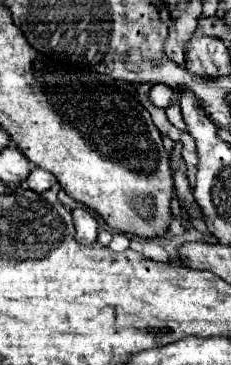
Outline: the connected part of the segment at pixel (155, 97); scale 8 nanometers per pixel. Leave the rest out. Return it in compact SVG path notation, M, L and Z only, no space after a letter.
M155 84L149 90L149 100L159 108L167 108L171 104L171 96L173 96L173 90L165 84Z

